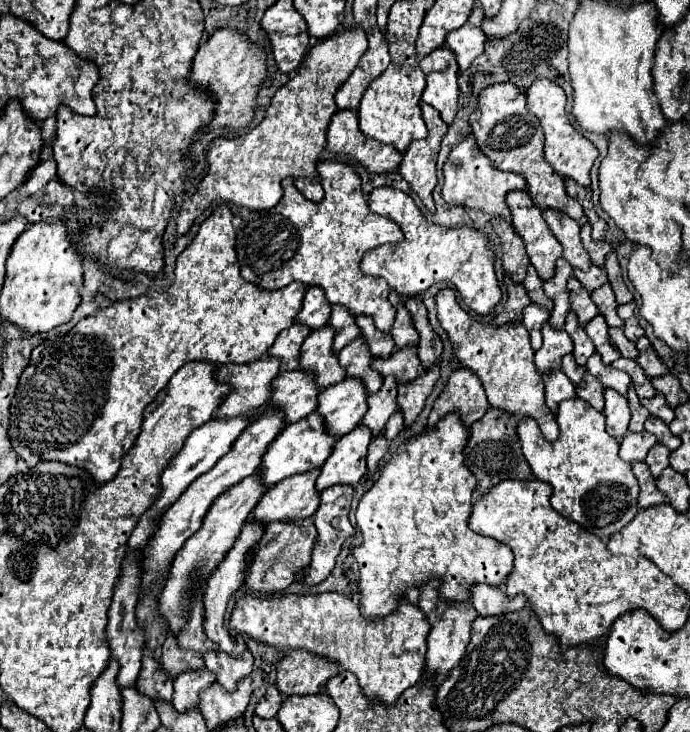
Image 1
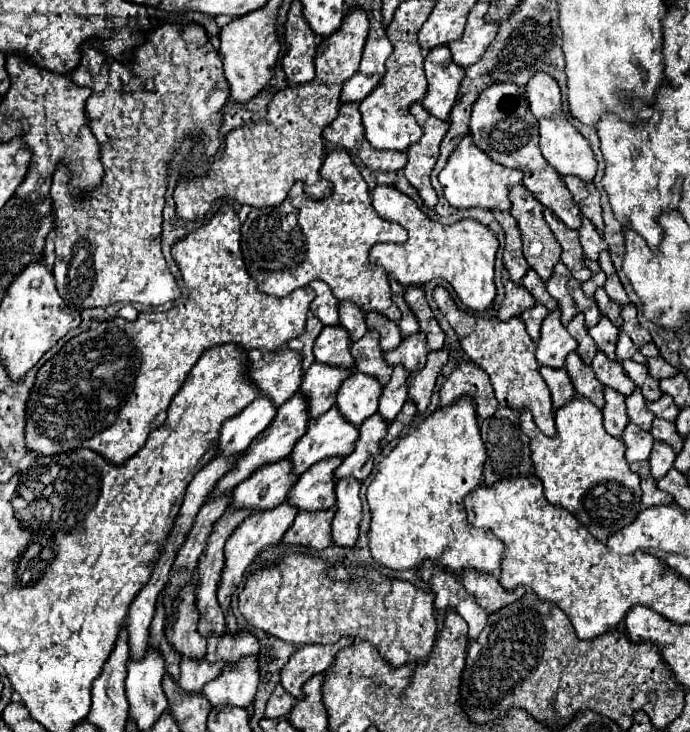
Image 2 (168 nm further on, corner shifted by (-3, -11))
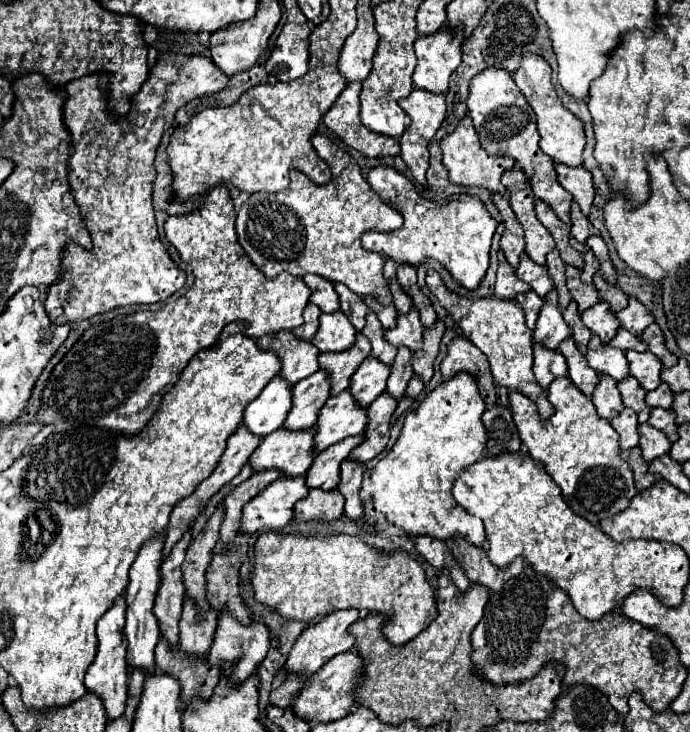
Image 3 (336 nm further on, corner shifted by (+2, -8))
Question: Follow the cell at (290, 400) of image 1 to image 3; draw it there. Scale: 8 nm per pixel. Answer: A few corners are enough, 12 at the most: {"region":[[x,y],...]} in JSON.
{"region":[[358,332],[346,352],[320,354],[332,390],[350,386],[356,368],[370,356],[370,340]]}

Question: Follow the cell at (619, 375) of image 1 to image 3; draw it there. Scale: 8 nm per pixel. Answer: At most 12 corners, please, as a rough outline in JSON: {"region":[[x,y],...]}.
{"region":[[592,336],[586,358],[590,368],[614,380],[628,376],[624,350]]}

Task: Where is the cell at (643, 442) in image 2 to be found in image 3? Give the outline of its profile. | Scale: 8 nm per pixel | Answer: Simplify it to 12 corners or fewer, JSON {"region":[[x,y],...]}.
{"region":[[624,408],[610,422],[620,434],[620,448],[638,446],[638,420]]}

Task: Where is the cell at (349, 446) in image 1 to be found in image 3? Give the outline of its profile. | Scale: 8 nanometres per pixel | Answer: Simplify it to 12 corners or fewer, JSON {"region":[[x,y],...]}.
{"region":[[382,394],[368,406],[364,442],[350,460],[372,460],[388,444],[398,402]]}

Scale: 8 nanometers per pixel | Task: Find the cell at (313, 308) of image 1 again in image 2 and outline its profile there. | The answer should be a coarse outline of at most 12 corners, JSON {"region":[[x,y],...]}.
{"region":[[313,281],[313,315],[337,325],[337,299],[323,281]]}

